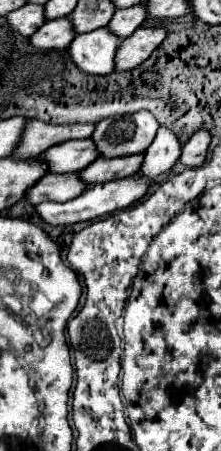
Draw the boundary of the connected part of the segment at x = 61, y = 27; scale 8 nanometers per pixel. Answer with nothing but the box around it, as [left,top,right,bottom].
[29,17,75,49]

